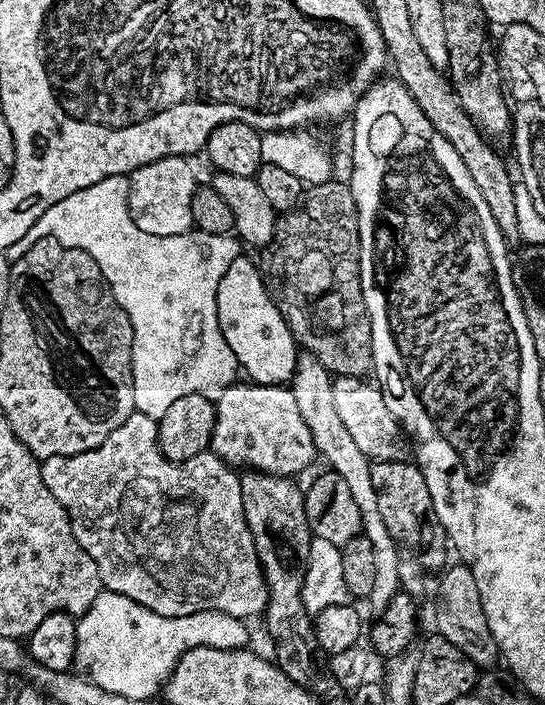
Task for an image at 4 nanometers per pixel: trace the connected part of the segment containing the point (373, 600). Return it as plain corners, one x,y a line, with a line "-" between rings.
305,350
299,351
290,387
297,403
298,412
302,415
302,420
306,422
311,438
315,442
317,453
320,453
322,458
323,456
326,458
328,466
333,471
343,476
360,509
360,514
362,514
363,535
370,539
370,544
374,547
374,585
366,600
367,603
370,603
373,615
379,616
384,614
386,606
401,589
399,564
402,554
399,554
399,545
387,530
381,510
378,509
377,491
374,490
373,484
372,462
359,449
354,438
343,425
338,410
335,409
332,381
331,373
318,362
318,358
314,357
314,354

